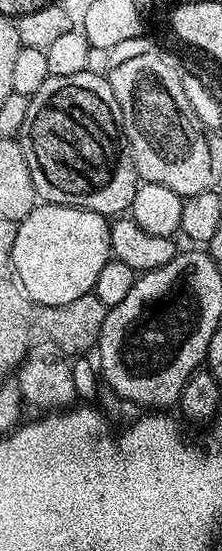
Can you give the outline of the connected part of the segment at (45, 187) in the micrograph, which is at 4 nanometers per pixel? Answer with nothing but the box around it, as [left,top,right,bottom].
[20,70,140,216]

